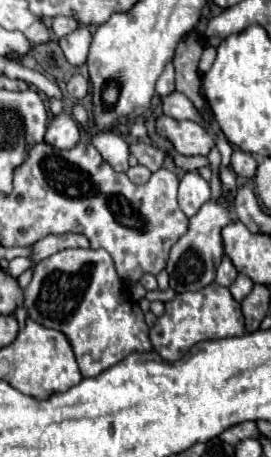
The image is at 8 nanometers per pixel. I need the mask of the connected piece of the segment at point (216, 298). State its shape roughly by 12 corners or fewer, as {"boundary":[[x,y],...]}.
{"boundary":[[212,282],[178,294],[150,330],[168,362],[244,334],[240,304]]}

